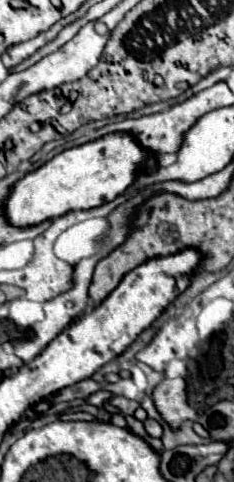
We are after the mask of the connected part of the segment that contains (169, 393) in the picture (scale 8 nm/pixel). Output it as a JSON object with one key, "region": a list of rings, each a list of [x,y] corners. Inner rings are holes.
{"region":[[[172,378],[172,380],[162,380],[152,394],[158,412],[162,414],[162,418],[178,428],[182,422],[190,422],[196,418],[196,412],[188,406],[186,402],[186,380],[180,378]]]}

